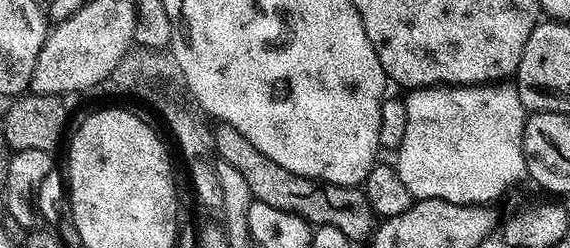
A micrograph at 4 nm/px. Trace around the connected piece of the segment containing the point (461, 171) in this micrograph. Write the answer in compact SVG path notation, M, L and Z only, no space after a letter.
M506 85L421 86L405 95L408 124L404 140L396 152L396 169L415 200L439 198L465 206L494 204L509 186L527 177L522 137L528 111L520 100L517 85Z

